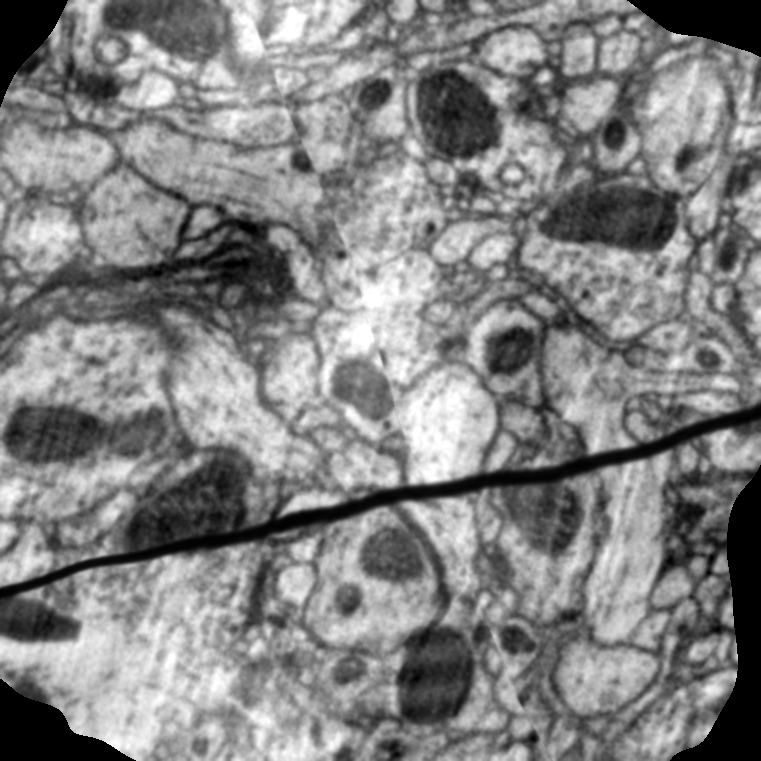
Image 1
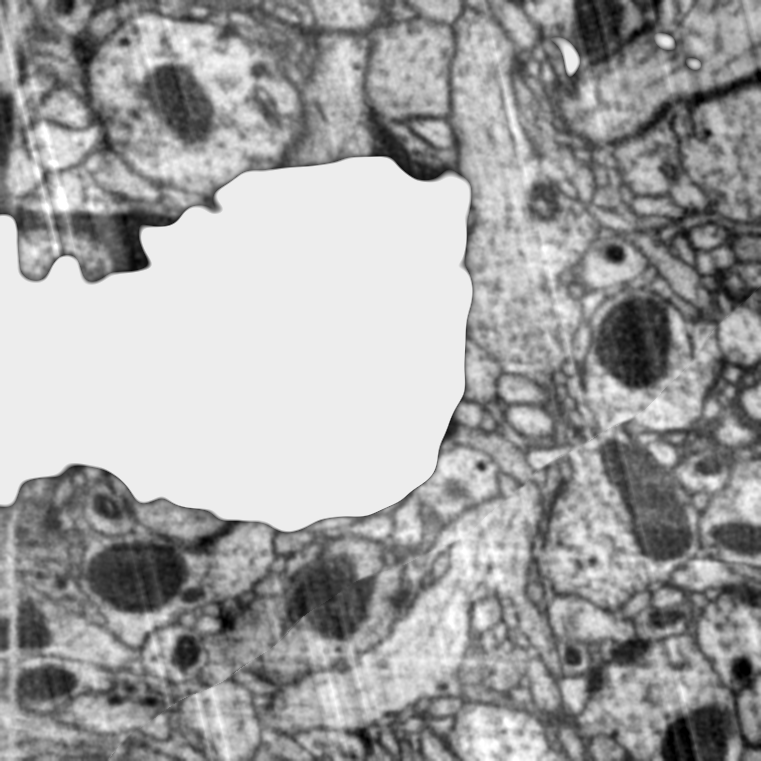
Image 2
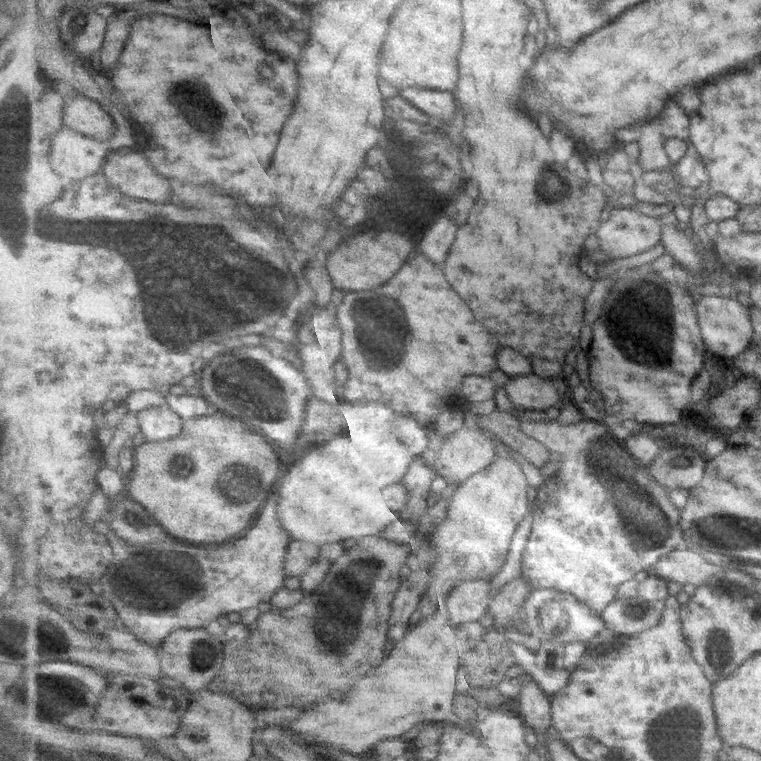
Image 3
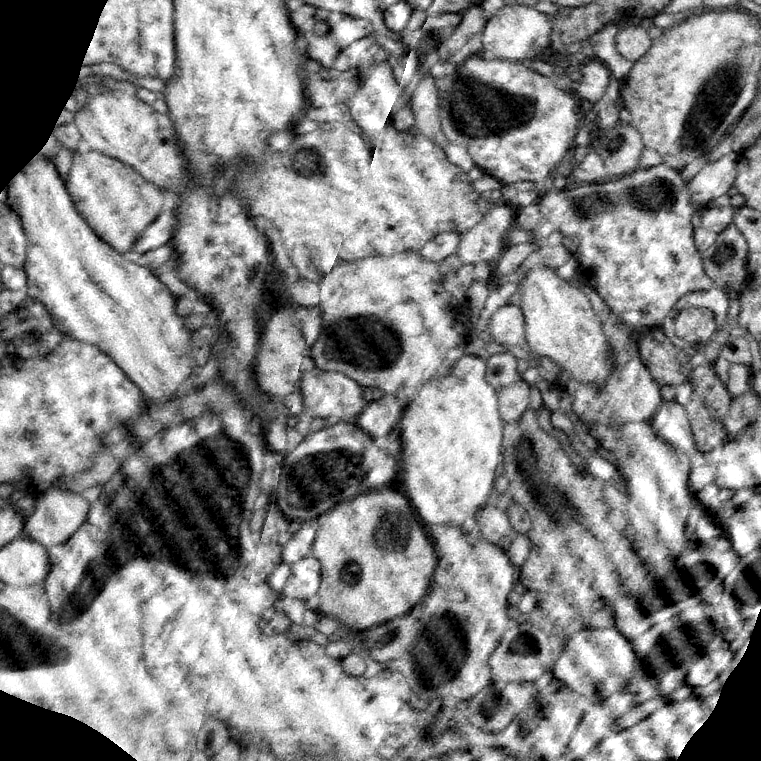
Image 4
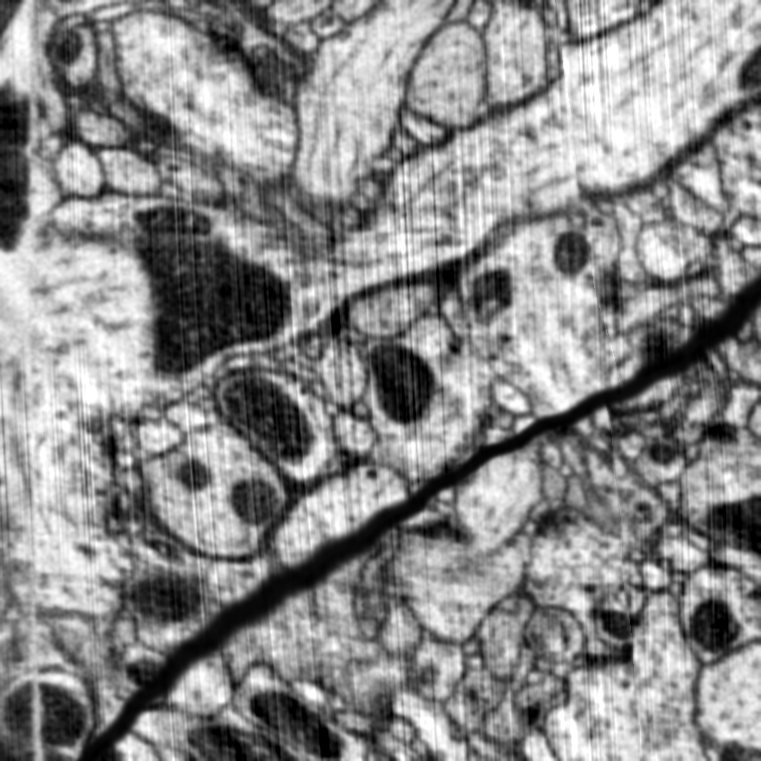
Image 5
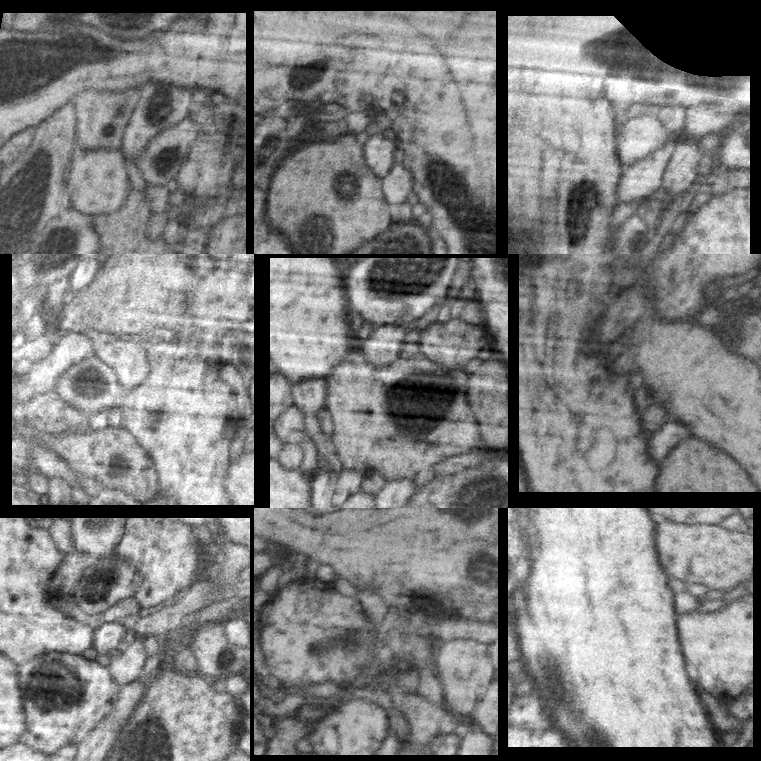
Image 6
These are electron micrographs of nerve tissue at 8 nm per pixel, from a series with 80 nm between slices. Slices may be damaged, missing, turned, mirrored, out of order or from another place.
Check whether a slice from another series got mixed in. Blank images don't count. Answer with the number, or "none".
none

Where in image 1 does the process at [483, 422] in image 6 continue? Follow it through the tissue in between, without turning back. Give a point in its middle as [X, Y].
[290, 383]

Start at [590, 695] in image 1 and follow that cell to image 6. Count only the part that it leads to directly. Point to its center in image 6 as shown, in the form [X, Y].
[98, 184]

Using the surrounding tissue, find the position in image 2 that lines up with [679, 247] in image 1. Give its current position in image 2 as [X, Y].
[654, 572]

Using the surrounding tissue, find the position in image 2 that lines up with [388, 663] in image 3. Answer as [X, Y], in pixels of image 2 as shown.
[394, 638]

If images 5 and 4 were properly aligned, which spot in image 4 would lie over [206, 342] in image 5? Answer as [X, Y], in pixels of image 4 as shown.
[231, 532]

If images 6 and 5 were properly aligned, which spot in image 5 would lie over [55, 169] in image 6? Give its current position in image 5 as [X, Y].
[196, 719]

